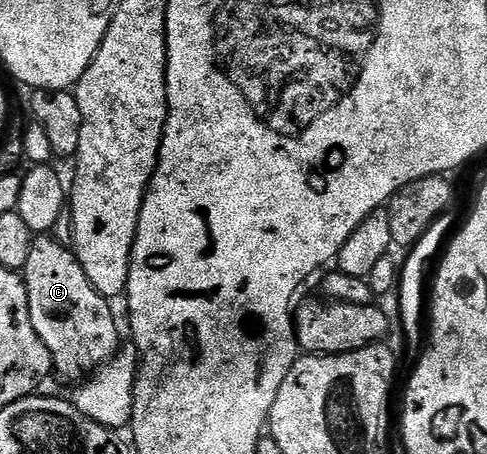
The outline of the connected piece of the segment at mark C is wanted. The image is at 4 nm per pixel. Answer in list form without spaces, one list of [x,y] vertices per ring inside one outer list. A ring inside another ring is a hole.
[[[52,236],[37,237],[30,248],[22,277],[28,289],[34,332],[38,332],[42,344],[46,344],[57,375],[80,380],[111,362],[122,345],[120,330],[112,315],[113,303],[93,288],[69,247],[56,242]]]

